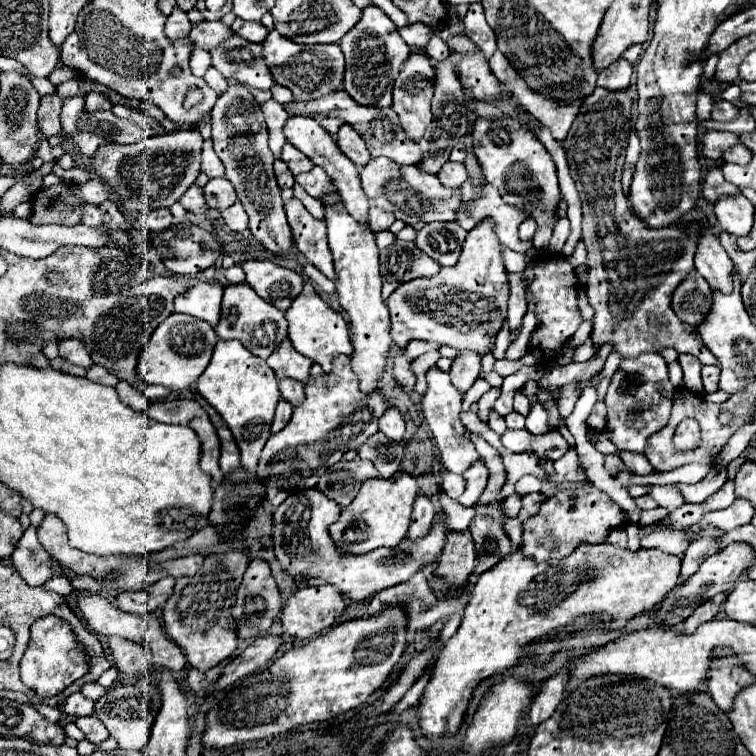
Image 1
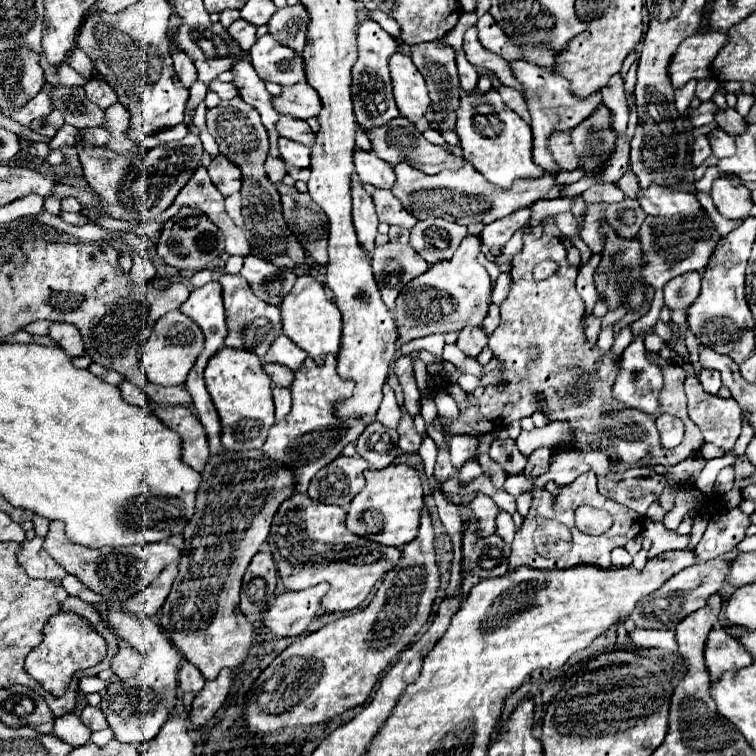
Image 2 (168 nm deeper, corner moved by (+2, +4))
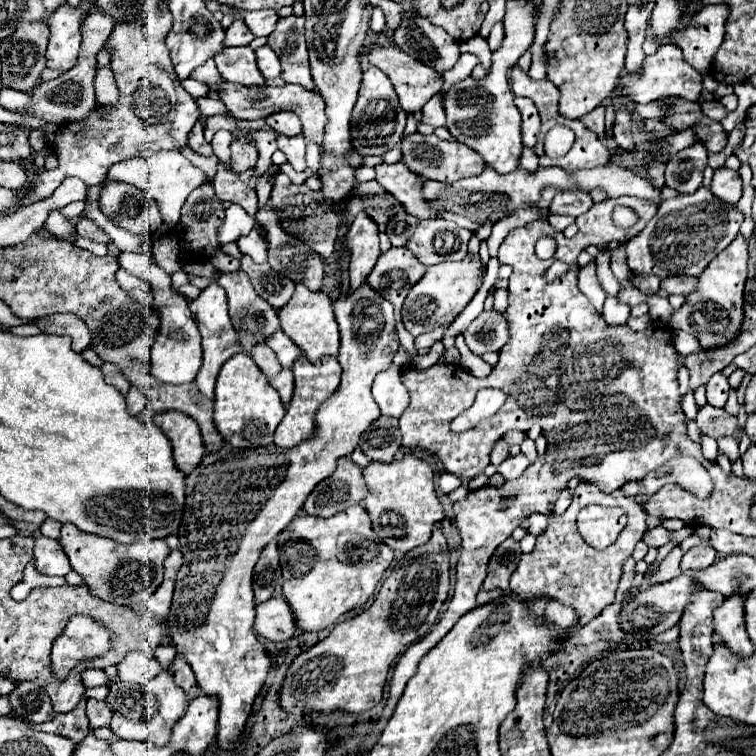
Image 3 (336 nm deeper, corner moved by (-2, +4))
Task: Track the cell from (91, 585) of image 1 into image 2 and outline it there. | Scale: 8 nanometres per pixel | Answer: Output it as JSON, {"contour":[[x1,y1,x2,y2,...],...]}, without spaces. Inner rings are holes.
{"contour":[[41,537,23,541,23,549,19,553,21,567,33,579,63,579,67,571,59,563,55,563,55,559,49,553,45,553,41,545,43,545]]}

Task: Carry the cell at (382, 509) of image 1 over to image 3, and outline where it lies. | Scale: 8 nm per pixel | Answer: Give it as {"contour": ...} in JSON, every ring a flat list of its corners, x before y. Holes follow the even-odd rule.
{"contour":[[413,455,391,463,369,463,363,469,363,477,369,487,365,509,377,537,391,549,403,553,427,543,433,523,445,517,433,489,433,469,429,463]]}

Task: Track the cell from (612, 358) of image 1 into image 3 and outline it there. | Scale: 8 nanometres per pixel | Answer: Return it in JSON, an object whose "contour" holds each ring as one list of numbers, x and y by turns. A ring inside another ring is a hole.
{"contour":[[699,187,693,195,679,195,673,199,665,199,657,215,647,223,645,231,627,241,627,265,633,273,639,275,657,275,659,279,671,275,695,275,699,277,703,269,717,257,723,247,727,247,739,233,743,223,743,213,739,213,733,205,717,199,709,189],[713,237,717,239,719,249,699,249,699,241]]}

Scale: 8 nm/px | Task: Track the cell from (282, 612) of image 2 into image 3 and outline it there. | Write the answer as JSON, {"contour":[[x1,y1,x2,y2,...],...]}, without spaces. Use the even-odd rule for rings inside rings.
{"contour":[[283,597,269,599,257,605,257,617,253,625,255,633,269,641,289,641,297,633,293,611]]}

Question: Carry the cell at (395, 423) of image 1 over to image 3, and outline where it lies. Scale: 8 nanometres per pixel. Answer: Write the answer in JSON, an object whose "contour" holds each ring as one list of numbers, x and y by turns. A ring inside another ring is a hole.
{"contour":[[391,365,387,371,381,371,373,383,373,397,381,409,381,415,399,417,409,405,409,393,401,383,401,373,397,365]]}

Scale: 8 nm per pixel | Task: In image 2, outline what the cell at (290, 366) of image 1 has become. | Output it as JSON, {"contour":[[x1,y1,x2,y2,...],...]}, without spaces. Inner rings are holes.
{"contour":[[279,335,267,355,265,355,265,361,273,361,273,363,281,363,285,367,289,367,291,371,297,371,297,367,301,367,301,363,305,361,307,353,303,349,299,349,287,335]]}

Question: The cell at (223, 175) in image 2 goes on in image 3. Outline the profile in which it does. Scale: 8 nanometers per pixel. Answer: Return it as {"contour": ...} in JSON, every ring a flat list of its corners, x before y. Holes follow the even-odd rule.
{"contour":[[233,141,231,143,231,161,229,161,229,169,233,173,245,173,249,169,253,169,257,163,257,149,253,147,253,143,249,141]]}

